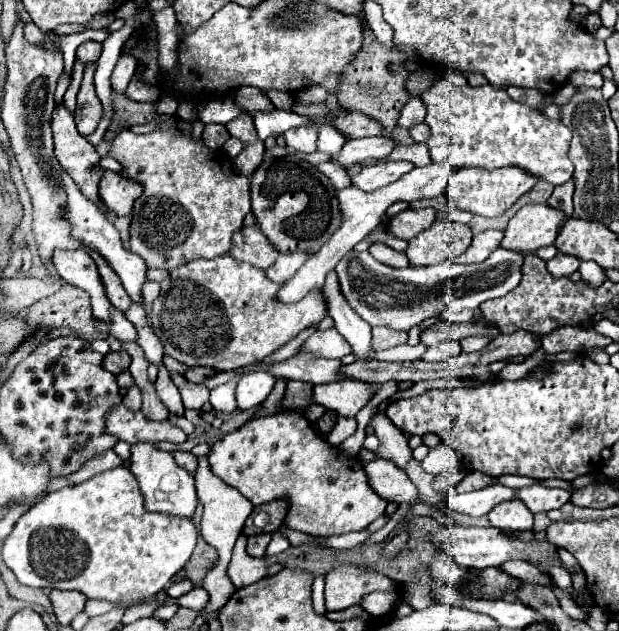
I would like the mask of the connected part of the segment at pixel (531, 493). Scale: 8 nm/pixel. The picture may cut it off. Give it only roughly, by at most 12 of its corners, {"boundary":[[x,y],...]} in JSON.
{"boundary":[[540,484],[518,490],[518,498],[534,514],[560,508],[568,490]]}

